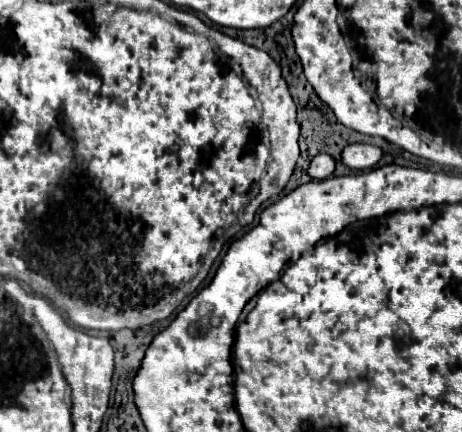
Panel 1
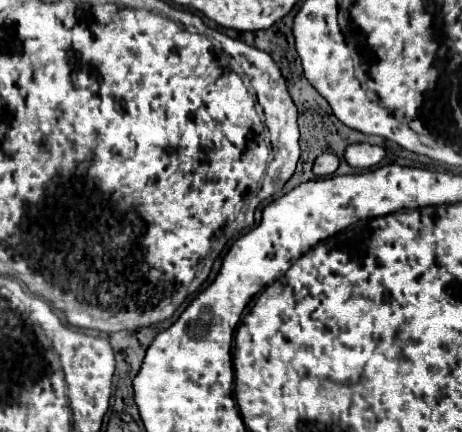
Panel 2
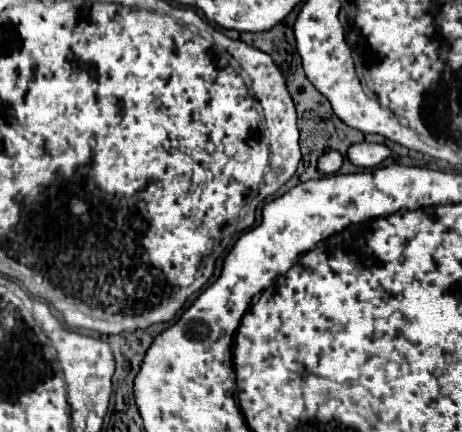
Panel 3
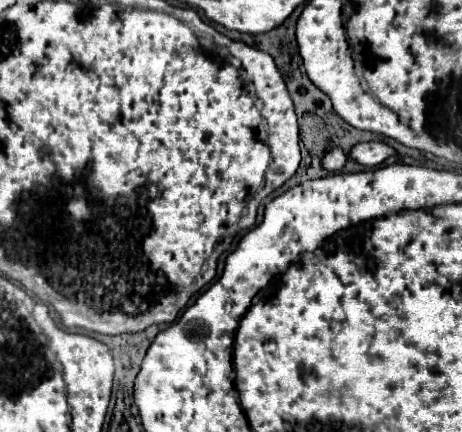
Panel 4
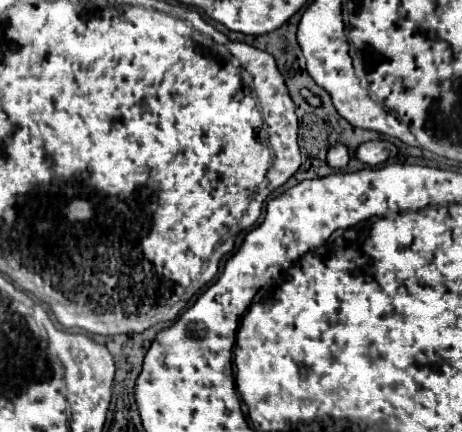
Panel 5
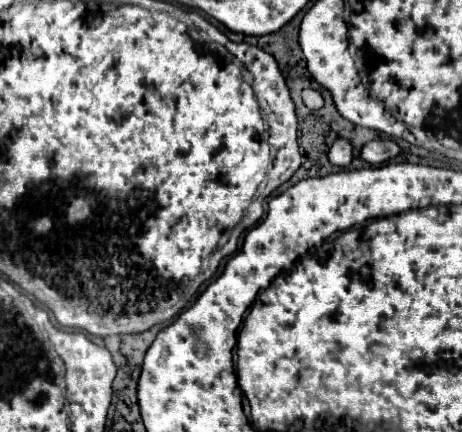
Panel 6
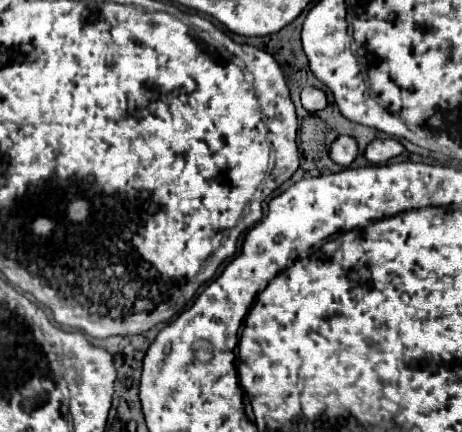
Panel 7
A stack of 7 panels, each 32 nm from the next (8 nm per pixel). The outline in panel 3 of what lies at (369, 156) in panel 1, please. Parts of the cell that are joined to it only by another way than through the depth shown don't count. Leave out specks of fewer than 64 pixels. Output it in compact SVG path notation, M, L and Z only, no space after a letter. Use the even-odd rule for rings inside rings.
M362 142L362 144L352 144L348 148L348 154L346 156L348 156L348 160L354 166L372 168L372 166L378 166L386 156L390 156L390 150L384 144L368 144L368 142Z

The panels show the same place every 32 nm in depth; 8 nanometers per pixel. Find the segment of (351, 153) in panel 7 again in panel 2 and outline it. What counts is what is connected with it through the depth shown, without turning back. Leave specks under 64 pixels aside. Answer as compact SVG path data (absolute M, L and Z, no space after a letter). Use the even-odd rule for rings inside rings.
M320 154L316 160L314 160L314 166L312 166L312 172L316 178L326 178L330 174L334 174L334 170L338 168L338 158L334 154Z

